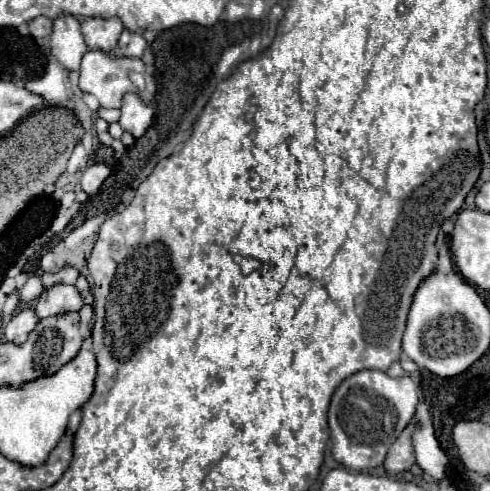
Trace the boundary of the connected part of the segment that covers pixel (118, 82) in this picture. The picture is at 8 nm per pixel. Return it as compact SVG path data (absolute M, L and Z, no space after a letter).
M90 51L84 55L82 59L82 67L80 67L80 89L84 93L94 95L102 107L114 107L118 109L118 105L122 105L122 97L126 93L138 93L142 97L142 101L146 101L148 105L152 103L154 95L156 95L156 83L154 77L146 75L144 63L140 59L114 59L102 51Z

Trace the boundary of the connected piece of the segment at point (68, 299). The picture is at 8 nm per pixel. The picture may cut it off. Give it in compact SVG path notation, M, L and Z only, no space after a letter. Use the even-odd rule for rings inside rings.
M56 285L38 297L38 301L34 303L34 313L38 319L46 319L62 313L80 311L80 307L82 307L82 297L76 291L76 287Z

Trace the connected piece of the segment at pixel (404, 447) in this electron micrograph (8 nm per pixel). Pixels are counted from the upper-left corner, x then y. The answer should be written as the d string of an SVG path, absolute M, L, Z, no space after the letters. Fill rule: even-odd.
M408 425L400 437L392 443L392 447L388 449L388 455L384 459L384 469L386 473L390 475L396 475L396 473L402 473L402 471L408 471L416 459L414 459L414 451L412 451L412 441L410 441L410 435L416 427L414 425Z

